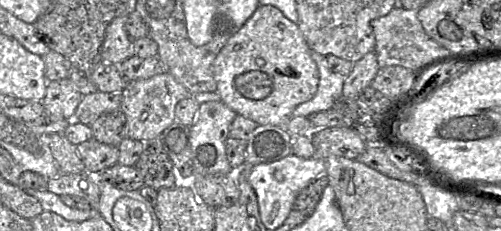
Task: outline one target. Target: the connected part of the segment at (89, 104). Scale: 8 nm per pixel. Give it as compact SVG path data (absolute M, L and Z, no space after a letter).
M95 91L82 97L74 120L90 125L100 115L117 109L121 109L121 92Z

